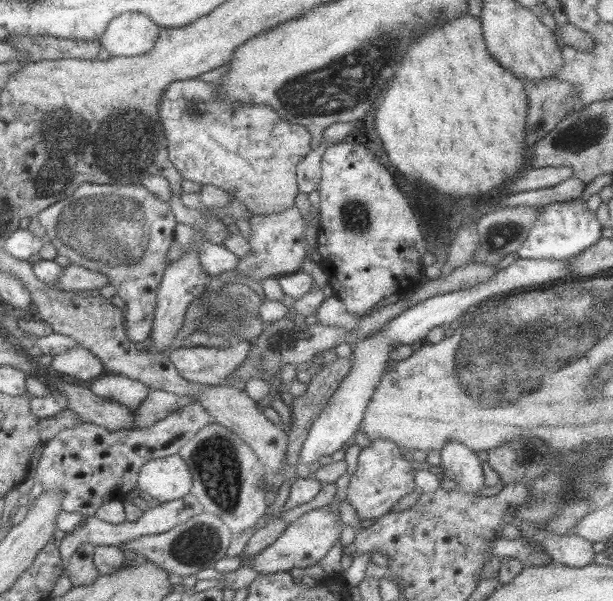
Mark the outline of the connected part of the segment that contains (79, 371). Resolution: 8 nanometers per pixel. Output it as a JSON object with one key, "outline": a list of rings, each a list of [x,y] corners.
{"outline":[[[79,345],[53,355],[50,367],[81,382],[93,380],[106,373],[102,362],[92,352]]]}

